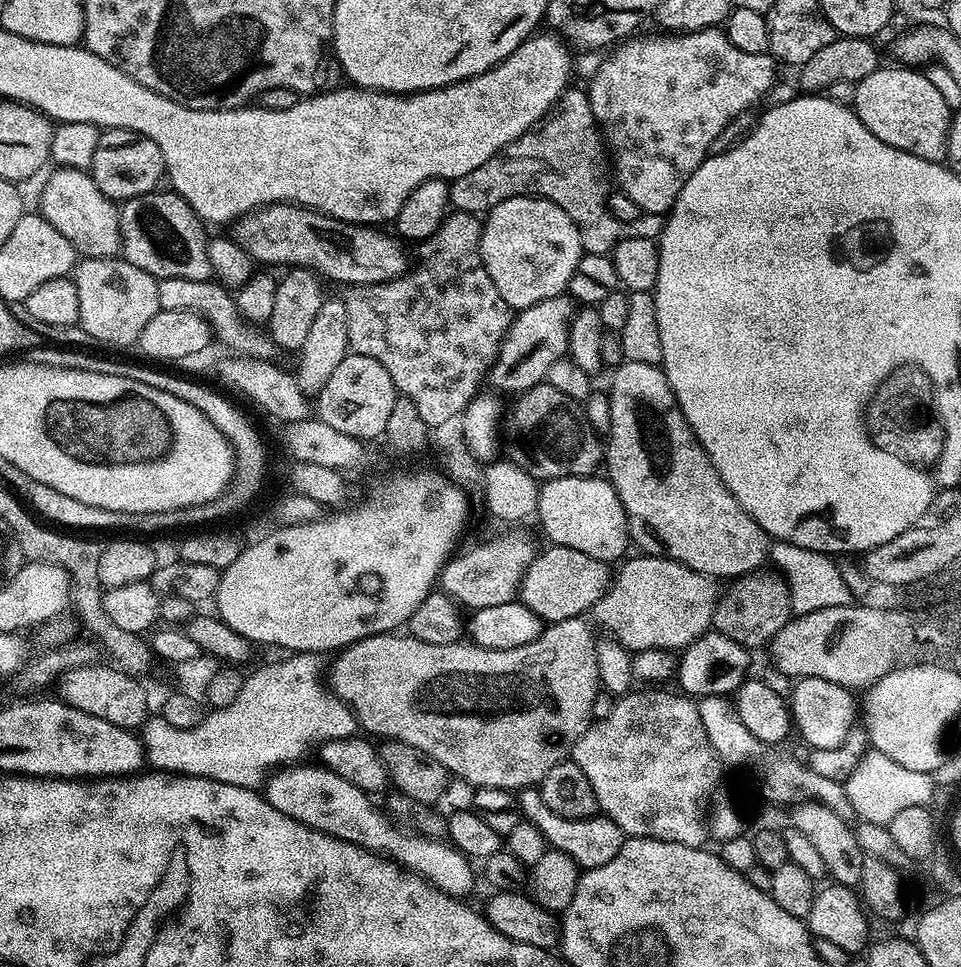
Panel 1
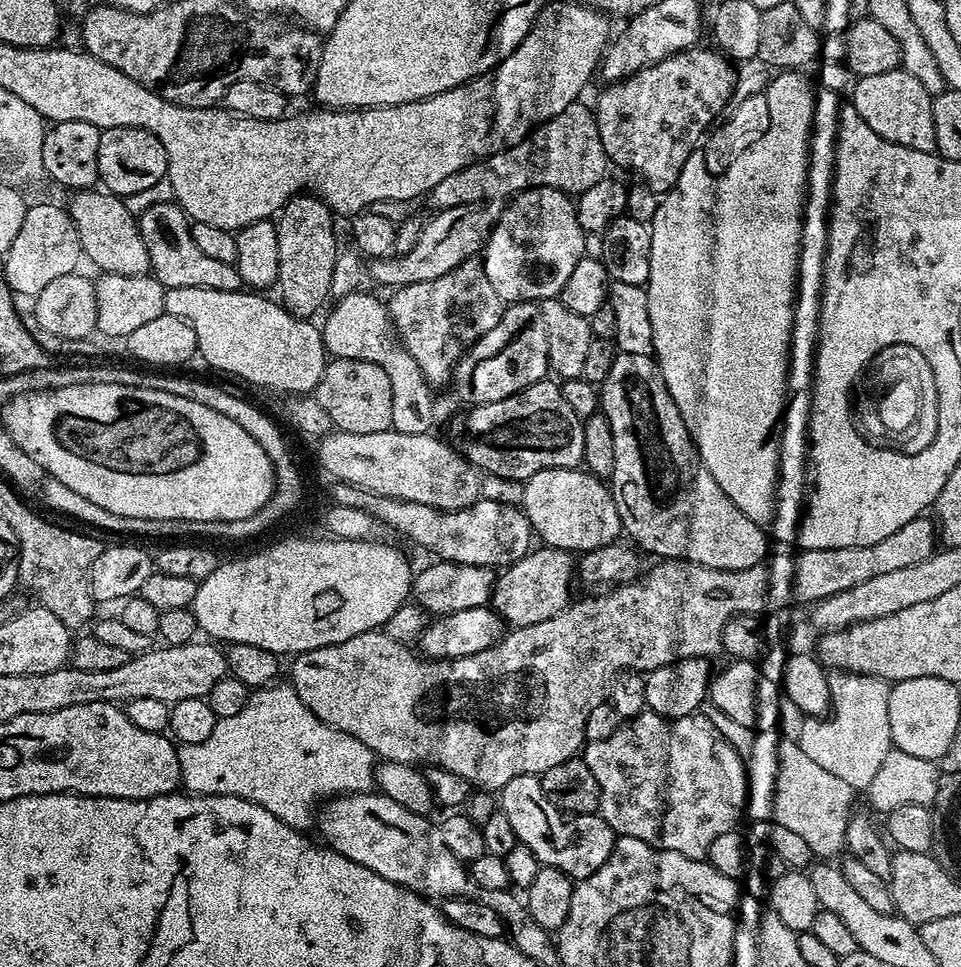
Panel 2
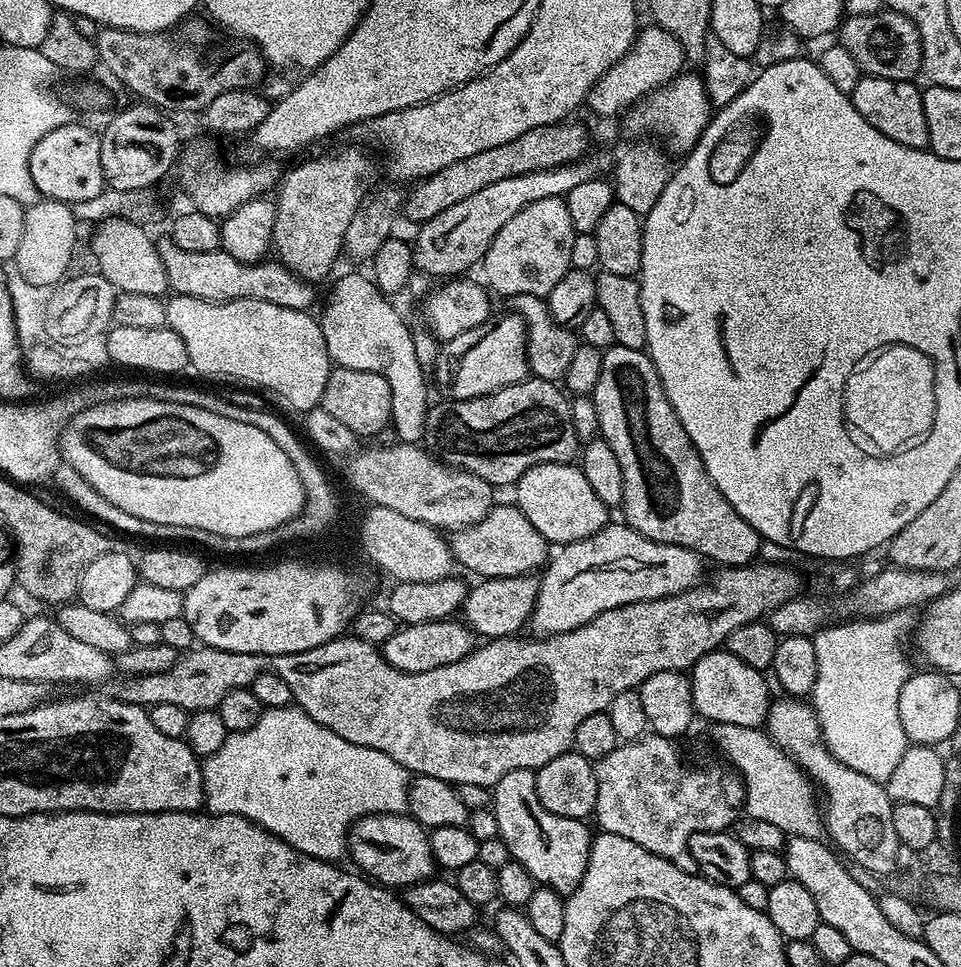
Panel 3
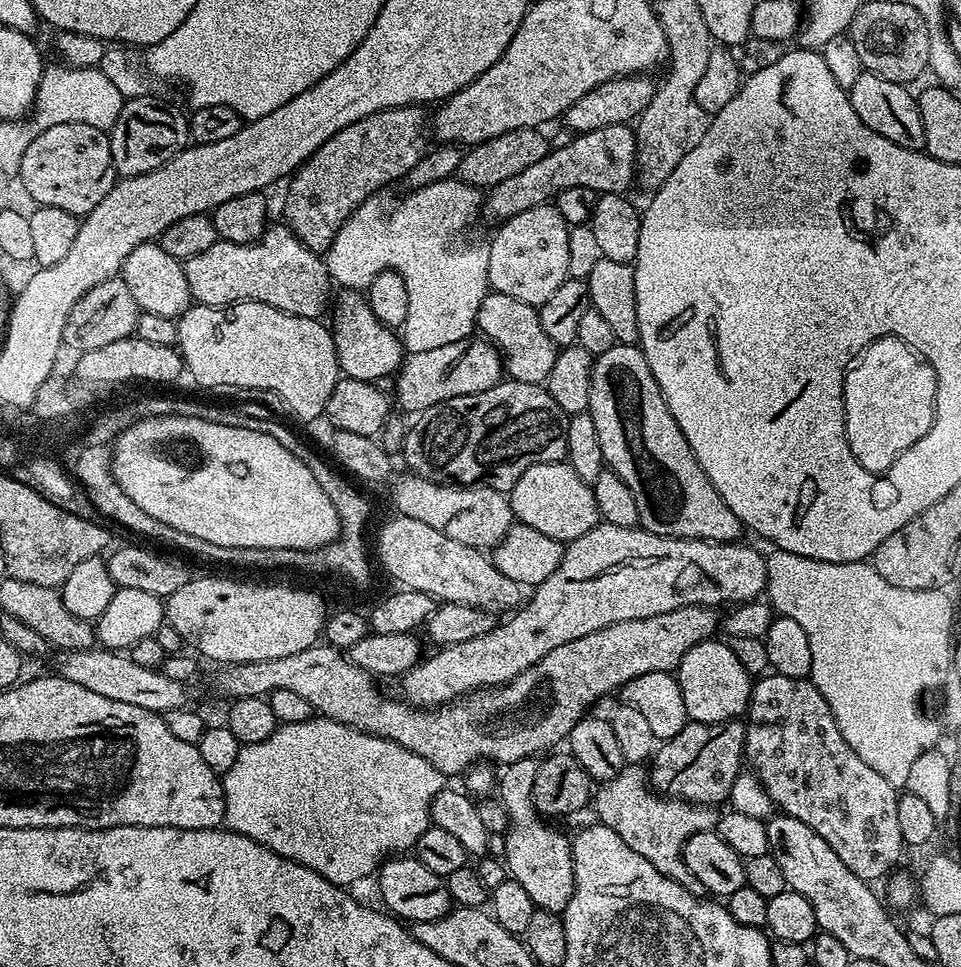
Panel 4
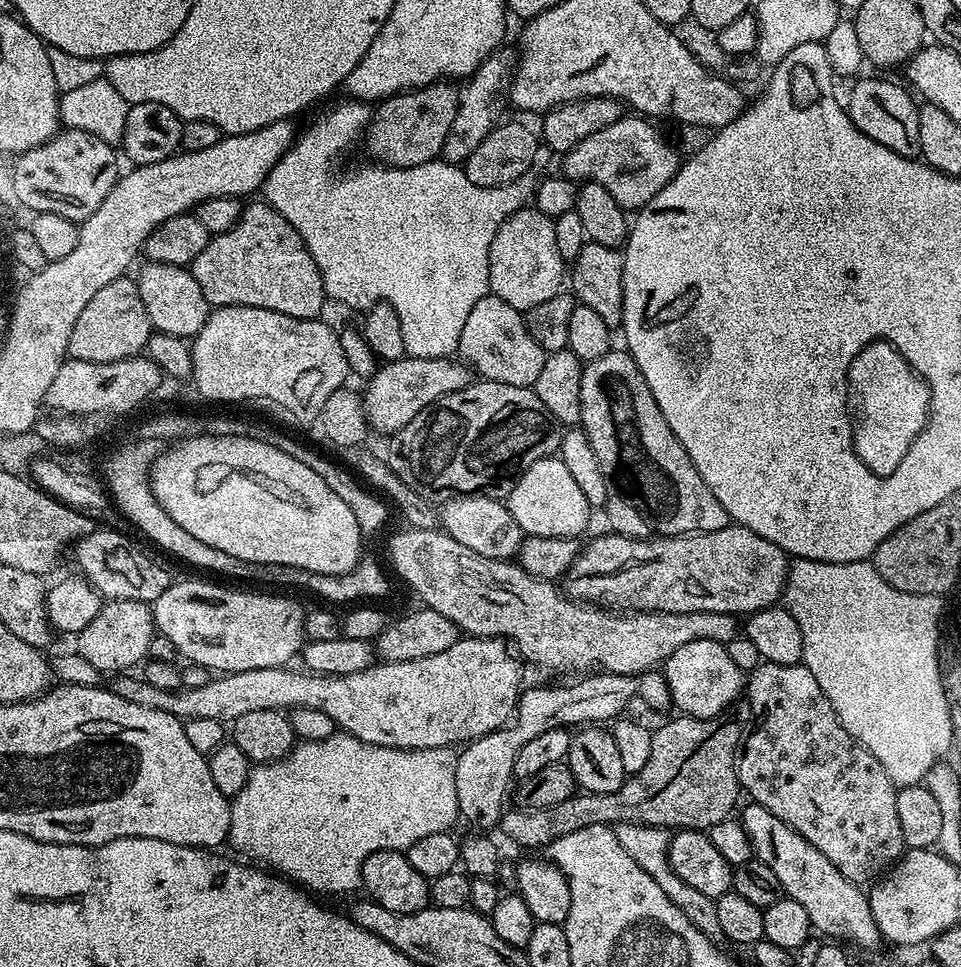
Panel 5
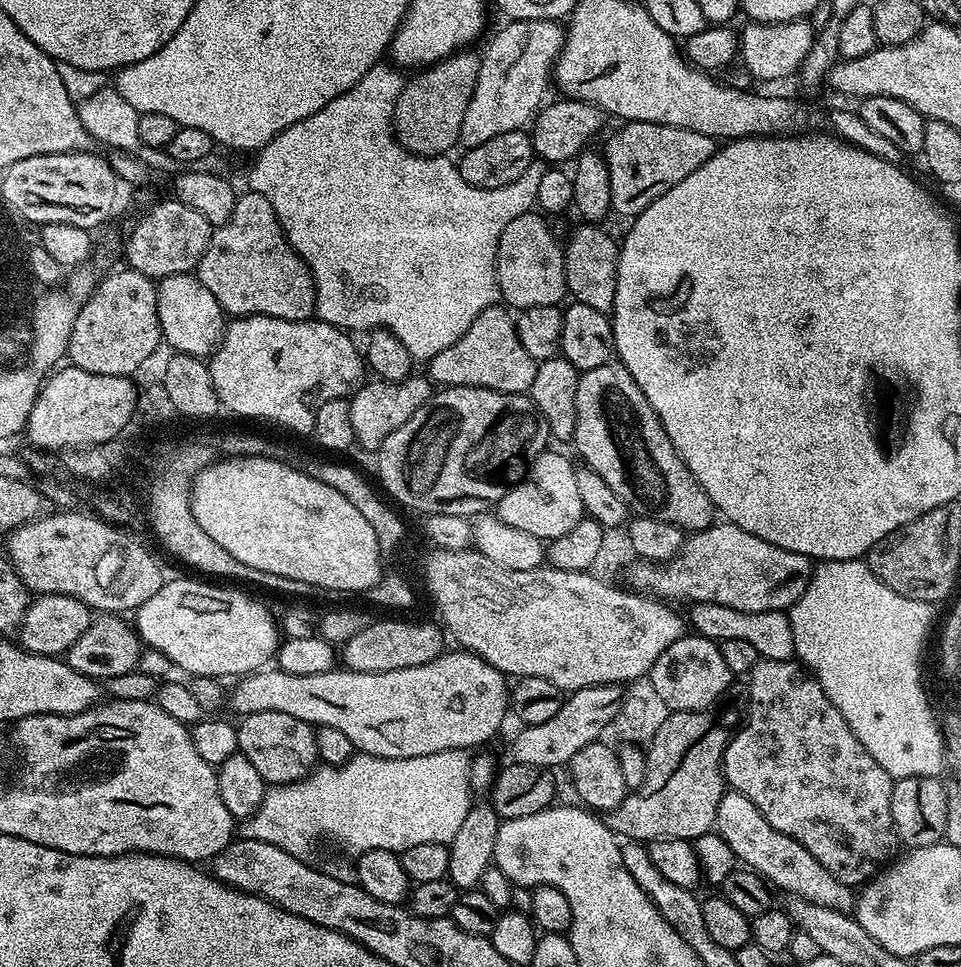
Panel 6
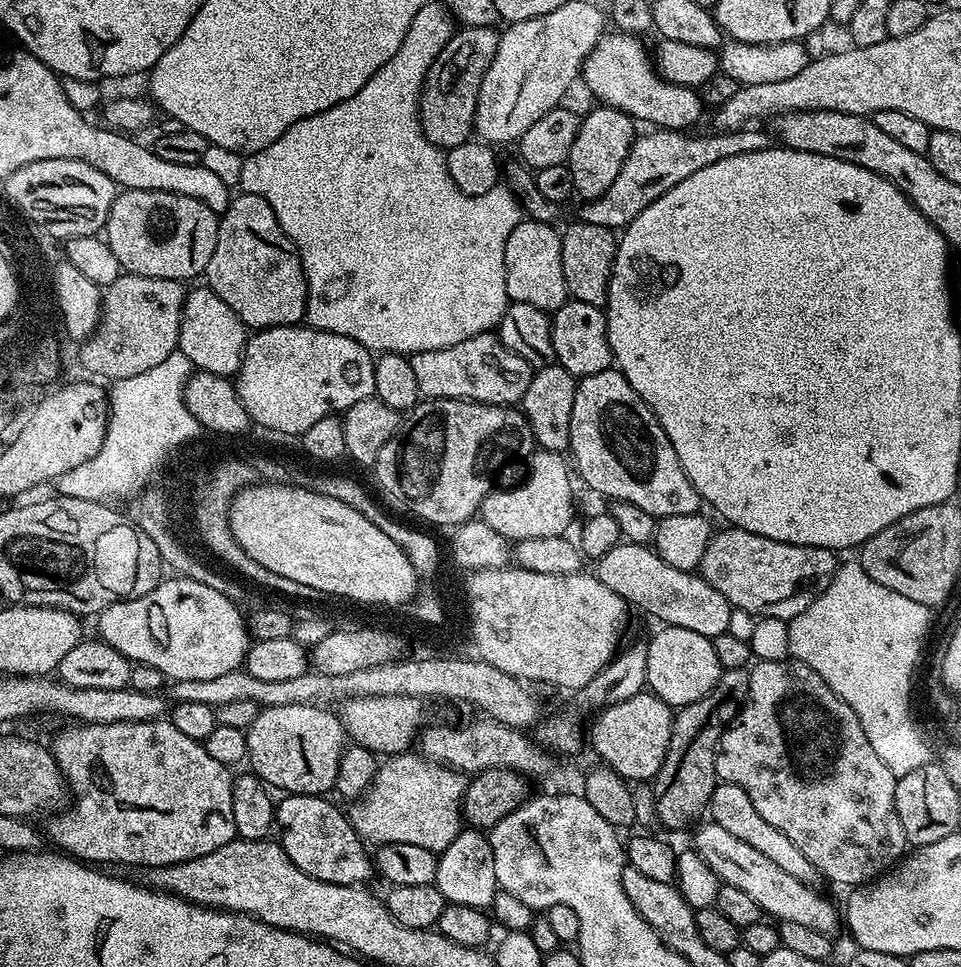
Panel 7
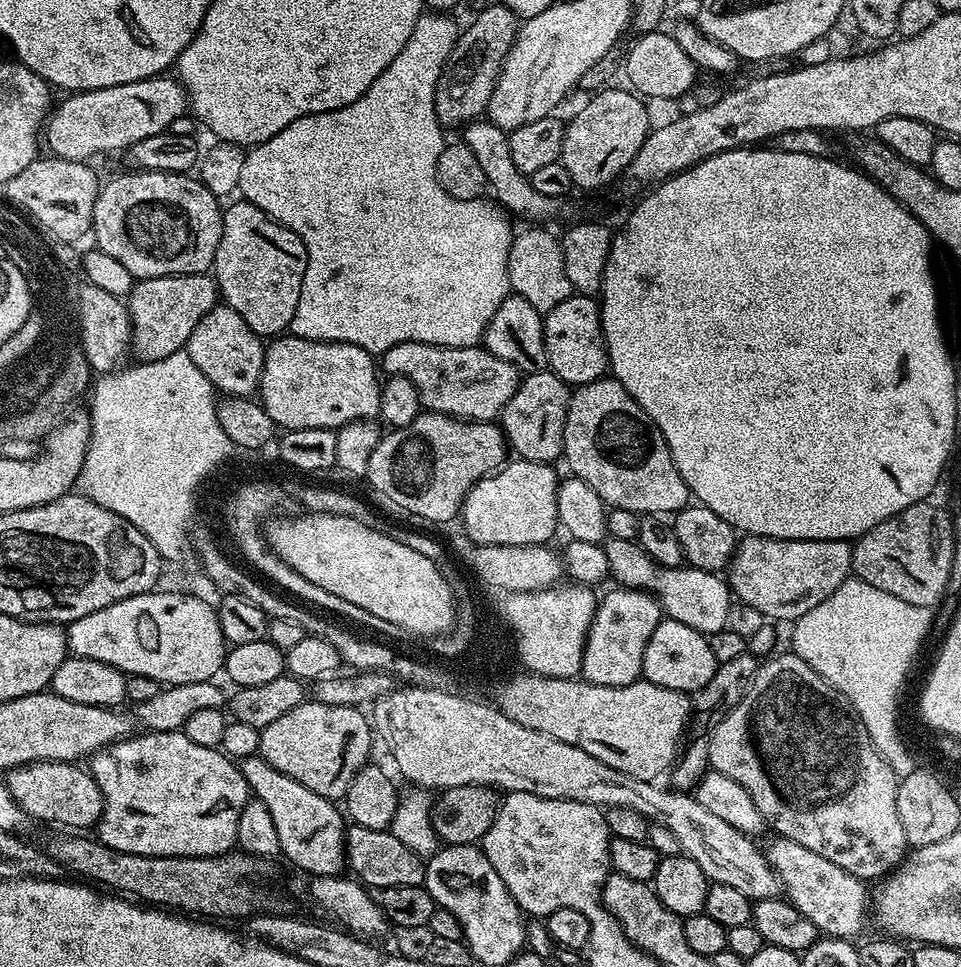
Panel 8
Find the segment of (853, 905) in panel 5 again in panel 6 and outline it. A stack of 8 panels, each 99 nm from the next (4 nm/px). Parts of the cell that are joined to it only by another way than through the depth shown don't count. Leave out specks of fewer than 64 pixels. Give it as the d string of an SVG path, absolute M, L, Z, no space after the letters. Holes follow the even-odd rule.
M725 791L722 802L718 802L714 828L722 838L726 838L726 846L734 850L737 861L764 877L769 885L782 888L791 897L806 898L818 906L830 906L830 910L848 912L853 907L853 889L838 882L838 878L834 878L834 874L830 874L830 870L826 870L826 866L822 866L822 862L818 862L818 858L814 858L806 846L774 830L774 826L762 818L758 806L754 806L754 802L750 802L750 798L742 793Z

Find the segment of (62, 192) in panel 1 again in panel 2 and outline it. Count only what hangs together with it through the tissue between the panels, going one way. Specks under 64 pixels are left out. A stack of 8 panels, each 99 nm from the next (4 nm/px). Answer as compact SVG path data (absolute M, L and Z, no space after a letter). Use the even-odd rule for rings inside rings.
M76 190L71 193L72 201L66 204L68 215L71 216L74 226L78 230L81 253L92 264L100 267L101 273L113 272L114 274L126 274L127 276L142 276L149 271L148 255L146 248L142 246L142 234L134 212L127 208L125 201L119 196L112 195L107 190Z

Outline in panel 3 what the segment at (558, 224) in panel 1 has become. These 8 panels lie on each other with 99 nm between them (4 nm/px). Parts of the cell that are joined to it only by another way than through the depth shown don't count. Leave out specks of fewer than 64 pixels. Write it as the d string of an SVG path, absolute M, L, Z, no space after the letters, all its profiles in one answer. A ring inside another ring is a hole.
M541 198L538 202L530 202L490 242L490 250L486 250L482 261L483 279L493 293L505 298L518 294L534 294L547 297L550 290L573 267L572 247L578 240L578 233L570 222L570 214L566 210L563 198Z

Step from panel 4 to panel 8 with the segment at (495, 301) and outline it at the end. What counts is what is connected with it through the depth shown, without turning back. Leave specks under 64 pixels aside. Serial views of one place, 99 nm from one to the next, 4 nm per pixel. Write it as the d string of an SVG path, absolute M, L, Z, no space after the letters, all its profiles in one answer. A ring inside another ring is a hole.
M402 342L382 353L382 368L389 377L408 378L427 411L489 422L495 421L504 411L506 402L514 398L522 379L519 368L502 362L502 358L494 358L483 346L443 348L422 342Z

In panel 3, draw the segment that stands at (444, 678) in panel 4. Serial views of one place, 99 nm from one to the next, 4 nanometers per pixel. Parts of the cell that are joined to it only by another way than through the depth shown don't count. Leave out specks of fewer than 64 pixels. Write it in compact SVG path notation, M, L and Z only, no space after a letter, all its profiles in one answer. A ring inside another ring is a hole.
M610 522L598 534L590 534L590 538L582 538L573 544L563 545L560 552L549 559L539 579L540 593L536 595L536 604L532 607L530 628L537 637L553 636L574 630L578 626L586 626L598 614L606 610L614 610L618 606L626 606L634 602L646 602L666 598L674 594L688 592L705 579L705 561L694 550L674 546L673 544L659 544L634 529L627 523Z

